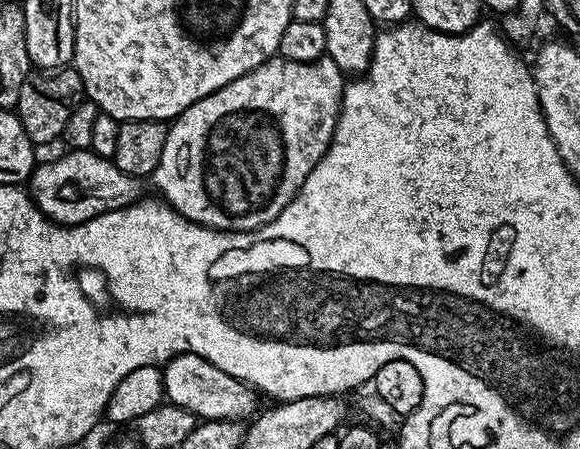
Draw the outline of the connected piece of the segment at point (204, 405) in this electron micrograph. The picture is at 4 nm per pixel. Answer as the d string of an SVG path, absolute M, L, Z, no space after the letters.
M178 354L162 367L163 392L166 401L173 406L180 406L195 414L196 419L206 420L243 420L256 413L256 391L246 382L229 376L229 372L221 372L209 360L196 354Z

